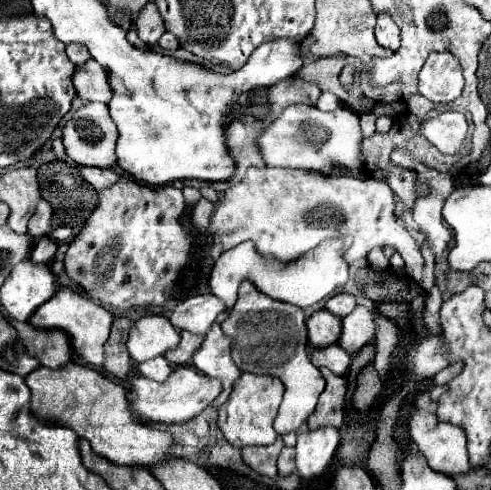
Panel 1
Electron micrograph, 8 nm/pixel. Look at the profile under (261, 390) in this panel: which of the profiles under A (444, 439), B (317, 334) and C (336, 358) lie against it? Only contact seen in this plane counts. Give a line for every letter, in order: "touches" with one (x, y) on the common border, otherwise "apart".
A: apart
B: apart
C: apart

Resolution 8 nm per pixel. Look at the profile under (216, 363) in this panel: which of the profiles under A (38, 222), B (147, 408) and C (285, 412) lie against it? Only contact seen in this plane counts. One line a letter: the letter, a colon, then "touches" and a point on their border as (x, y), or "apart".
A: apart
B: touches (212, 377)
C: touches (230, 348)

